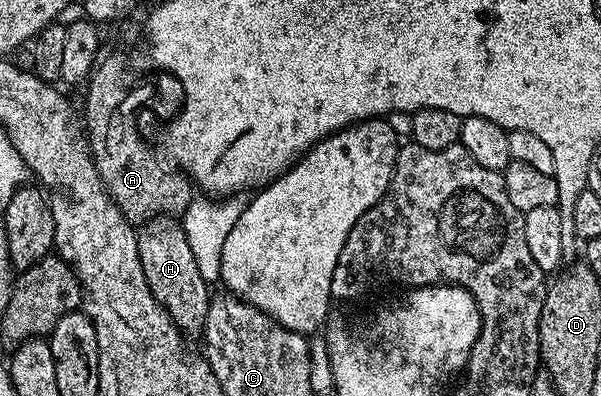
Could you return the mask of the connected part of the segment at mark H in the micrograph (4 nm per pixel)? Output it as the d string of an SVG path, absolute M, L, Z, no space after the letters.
M173 217L151 219L137 231L137 244L139 245L139 261L143 265L143 277L147 277L147 285L151 289L155 301L159 305L163 305L163 309L173 318L175 325L182 333L189 337L200 336L205 326L211 292L209 292L208 285L205 284L206 272L200 271L195 263L195 256L191 253L185 228Z

